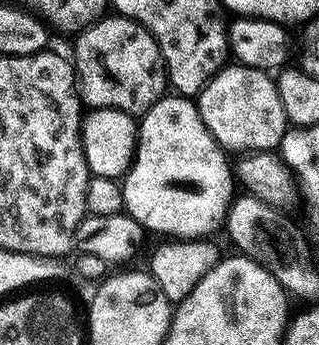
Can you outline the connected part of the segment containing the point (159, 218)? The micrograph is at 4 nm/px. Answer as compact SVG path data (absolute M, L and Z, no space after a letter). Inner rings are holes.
M173 96L174 98L159 97L154 102L149 111L143 114L140 121L137 123L137 150L134 152L134 159L130 165L128 172L121 179L120 185L122 187L122 205L125 213L134 218L143 228L143 231L154 234L166 234L162 236L173 236L175 239L181 240L184 238L201 238L203 236L210 236L214 229L221 227L225 223L227 211L232 202L236 198L236 175L232 169L232 162L229 162L227 151L219 146L217 140L208 132L208 128L204 124L204 120L200 116L197 105L189 97Z

